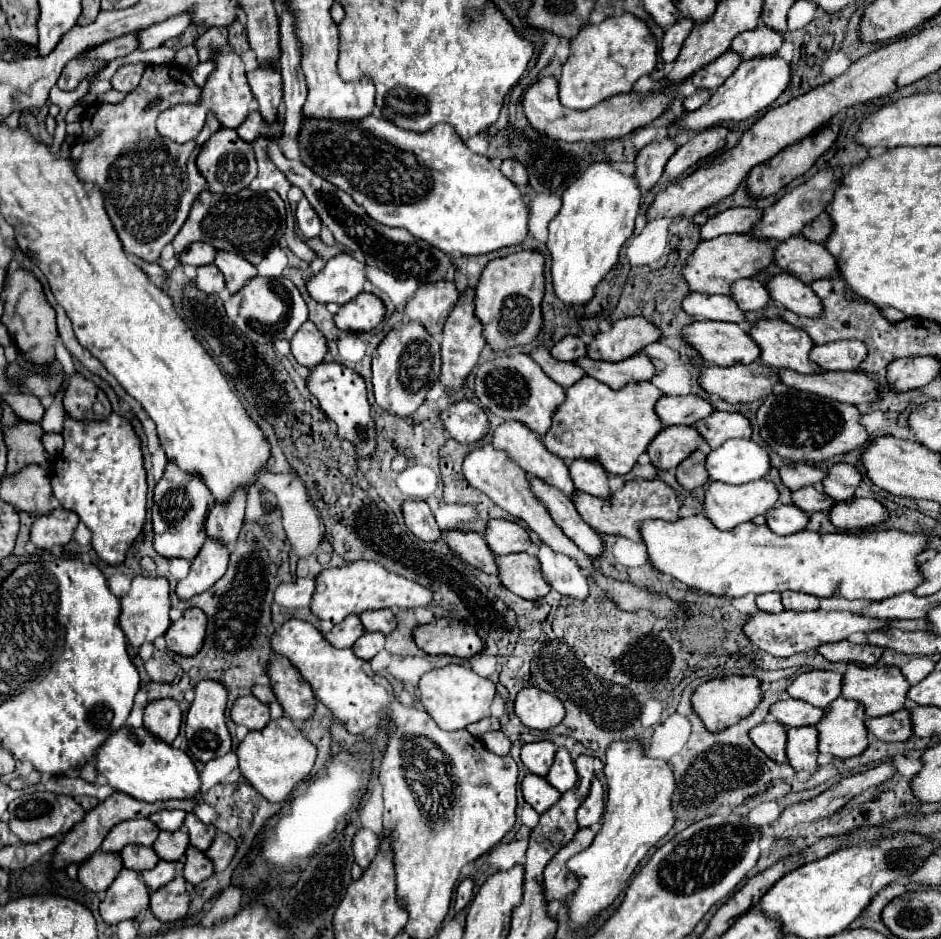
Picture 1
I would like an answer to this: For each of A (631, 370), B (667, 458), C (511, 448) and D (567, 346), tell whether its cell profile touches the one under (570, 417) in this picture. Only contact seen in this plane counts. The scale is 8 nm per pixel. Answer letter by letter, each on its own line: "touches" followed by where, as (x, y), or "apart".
A: touches (614, 388)
B: touches (653, 438)
C: touches (549, 450)
D: apart

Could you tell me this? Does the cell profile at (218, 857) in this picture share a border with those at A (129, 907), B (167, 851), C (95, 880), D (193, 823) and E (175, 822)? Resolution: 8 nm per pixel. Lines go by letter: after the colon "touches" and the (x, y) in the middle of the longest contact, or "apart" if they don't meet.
A: apart
B: apart
C: apart
D: touches (211, 841)
E: apart

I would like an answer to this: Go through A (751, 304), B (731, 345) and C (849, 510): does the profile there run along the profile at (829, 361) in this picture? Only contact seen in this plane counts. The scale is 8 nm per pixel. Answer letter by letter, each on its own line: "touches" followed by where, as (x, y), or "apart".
A: apart
B: apart
C: apart

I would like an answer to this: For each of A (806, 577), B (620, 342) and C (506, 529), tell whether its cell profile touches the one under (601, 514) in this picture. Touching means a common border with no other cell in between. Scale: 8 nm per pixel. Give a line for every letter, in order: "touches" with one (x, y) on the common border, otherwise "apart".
A: touches (653, 519)
B: apart
C: apart

